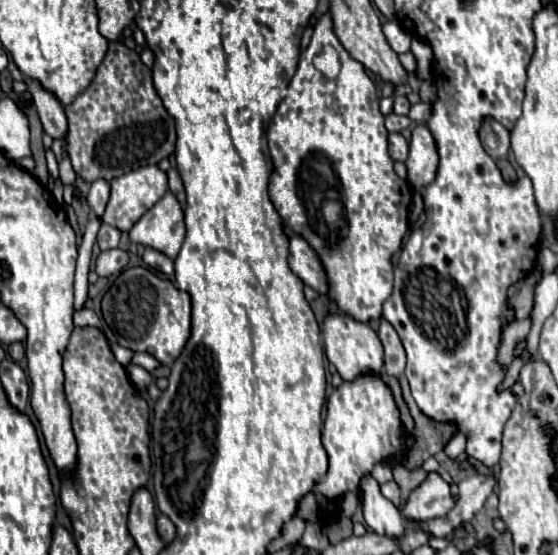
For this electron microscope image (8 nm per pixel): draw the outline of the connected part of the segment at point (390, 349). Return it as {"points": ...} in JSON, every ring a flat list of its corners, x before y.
{"points":[[384,318,380,322,378,338,382,340,382,346,384,346,384,370,386,370,386,374,400,376,404,372,406,354,402,350,402,342,400,342,394,326,390,326,390,322,386,322]]}

